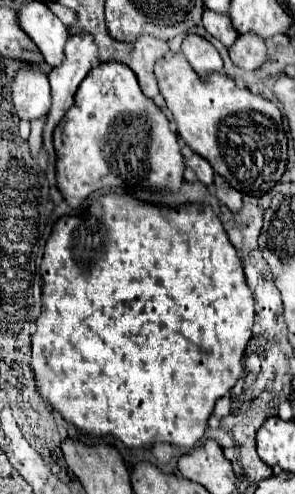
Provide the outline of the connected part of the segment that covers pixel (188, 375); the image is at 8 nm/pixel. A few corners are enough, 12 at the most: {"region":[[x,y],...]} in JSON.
{"region":[[209,205],[61,217],[37,393],[191,449],[255,301]]}

